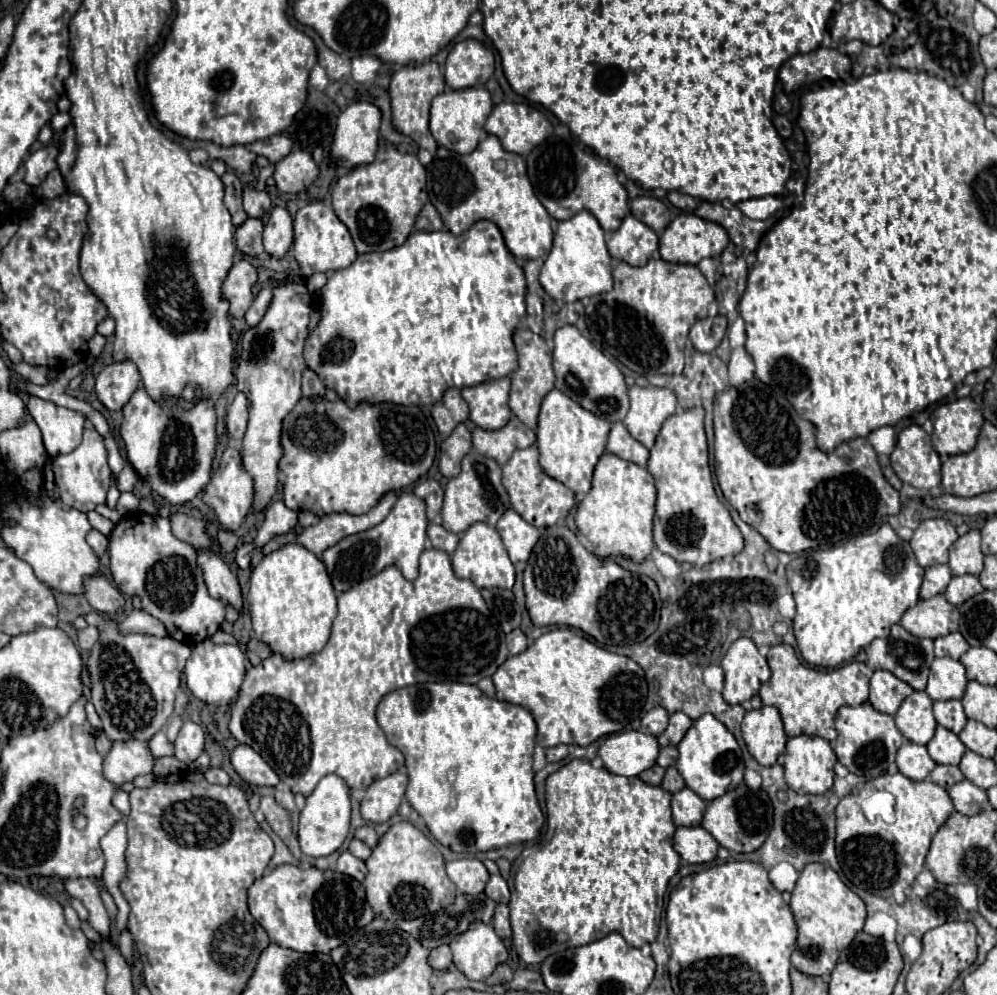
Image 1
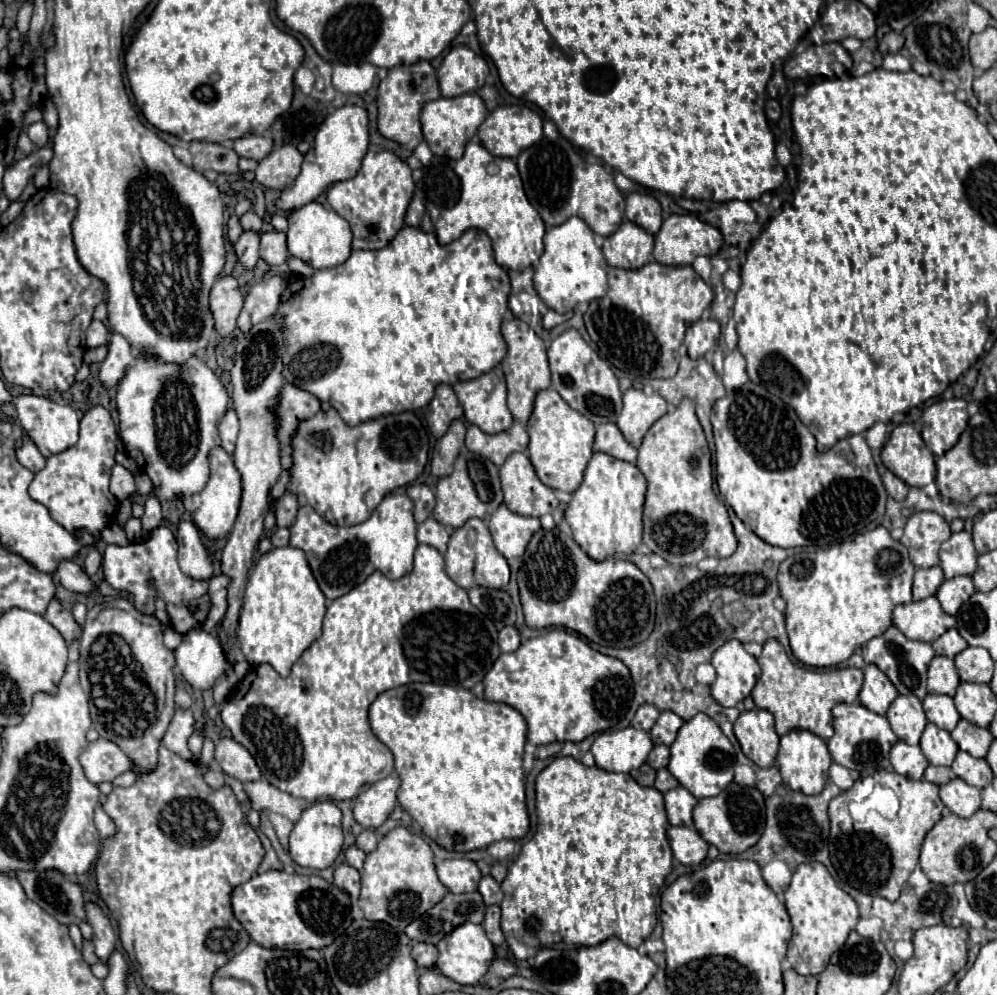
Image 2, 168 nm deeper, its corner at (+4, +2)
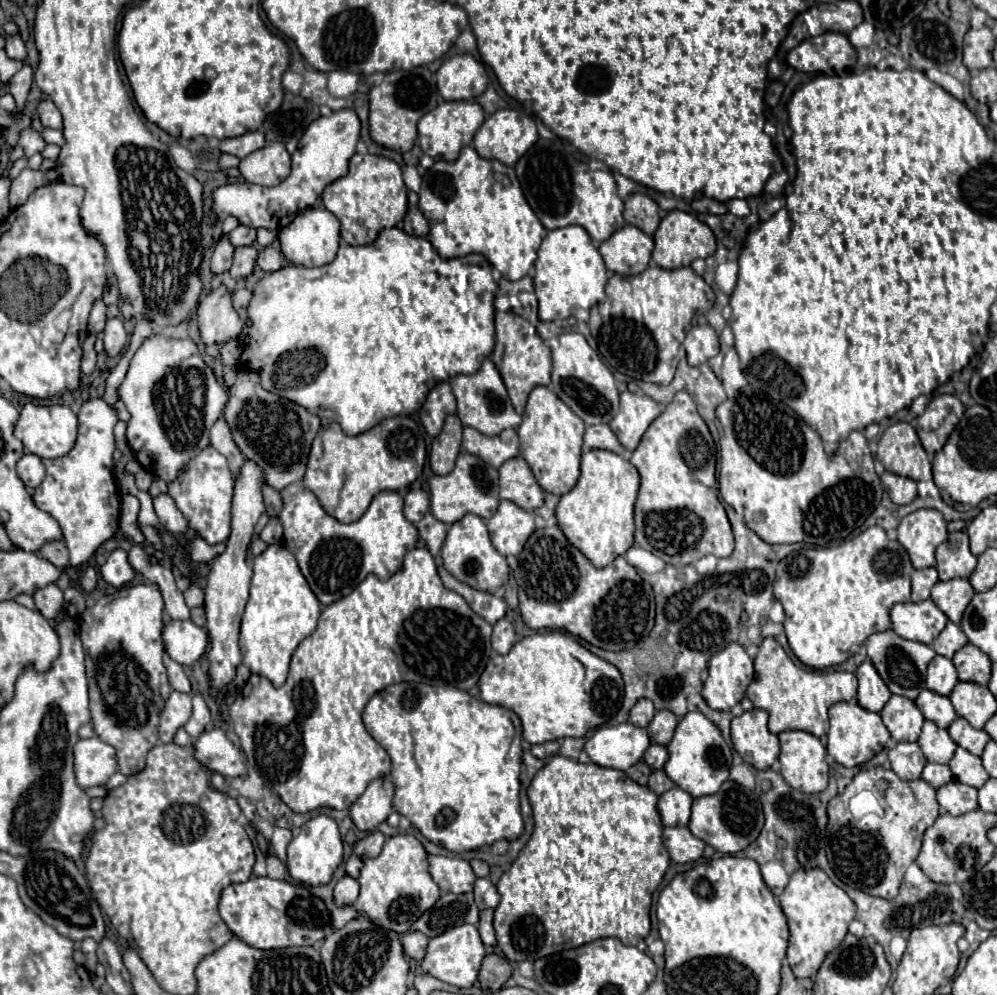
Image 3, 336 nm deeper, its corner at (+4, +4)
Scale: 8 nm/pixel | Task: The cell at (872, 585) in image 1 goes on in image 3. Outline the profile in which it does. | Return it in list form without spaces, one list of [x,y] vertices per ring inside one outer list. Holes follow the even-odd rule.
[[[878,525],[868,527],[858,537],[836,547],[800,549],[778,563],[774,579],[774,597],[782,603],[786,619],[784,629],[792,653],[812,669],[826,669],[844,663],[860,651],[860,645],[878,631],[890,629],[890,609],[896,603],[910,601],[910,573],[914,571],[906,549],[890,541]]]

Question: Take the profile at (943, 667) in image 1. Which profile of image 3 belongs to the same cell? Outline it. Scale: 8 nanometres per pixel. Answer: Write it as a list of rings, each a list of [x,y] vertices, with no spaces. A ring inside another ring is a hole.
[[[936,655],[928,665],[926,687],[940,695],[950,695],[956,683],[958,683],[958,675],[954,663],[942,655]]]

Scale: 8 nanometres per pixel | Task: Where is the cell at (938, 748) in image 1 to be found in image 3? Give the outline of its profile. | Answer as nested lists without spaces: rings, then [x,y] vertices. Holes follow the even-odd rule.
[[[926,721],[922,725],[918,745],[930,763],[948,763],[956,749],[956,743],[948,735],[948,731],[936,727],[932,721]]]

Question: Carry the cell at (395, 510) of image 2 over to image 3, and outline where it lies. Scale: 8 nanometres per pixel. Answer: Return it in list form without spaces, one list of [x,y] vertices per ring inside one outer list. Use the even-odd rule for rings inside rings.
[[[292,483],[288,487],[284,487],[280,491],[282,495],[282,511],[278,515],[278,521],[284,529],[284,535],[282,535],[282,543],[288,551],[294,553],[296,561],[298,561],[298,567],[302,571],[302,575],[306,577],[312,593],[318,597],[320,605],[330,605],[338,599],[342,599],[344,595],[352,593],[364,579],[366,575],[376,575],[380,581],[384,579],[390,579],[400,567],[402,567],[402,561],[404,561],[404,555],[416,547],[416,541],[418,541],[418,531],[416,527],[404,519],[404,513],[402,513],[402,505],[404,505],[404,499],[396,493],[396,491],[382,491],[378,493],[370,507],[366,509],[366,513],[354,521],[354,523],[340,523],[336,521],[332,515],[328,515],[324,511],[324,507],[320,505],[318,497],[306,489],[302,483]]]

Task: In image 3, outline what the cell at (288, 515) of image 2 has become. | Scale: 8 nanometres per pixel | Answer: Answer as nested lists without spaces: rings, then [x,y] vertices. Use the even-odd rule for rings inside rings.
[[[262,485],[262,497],[264,497],[264,507],[266,507],[266,513],[270,517],[276,517],[280,511],[282,511],[282,499],[280,499],[280,493],[268,485]]]

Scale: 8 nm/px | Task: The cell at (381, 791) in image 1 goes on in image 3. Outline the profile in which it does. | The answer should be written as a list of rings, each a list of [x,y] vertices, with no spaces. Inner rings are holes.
[[[390,777],[374,779],[350,807],[350,817],[360,831],[374,831],[392,813],[394,785]]]

